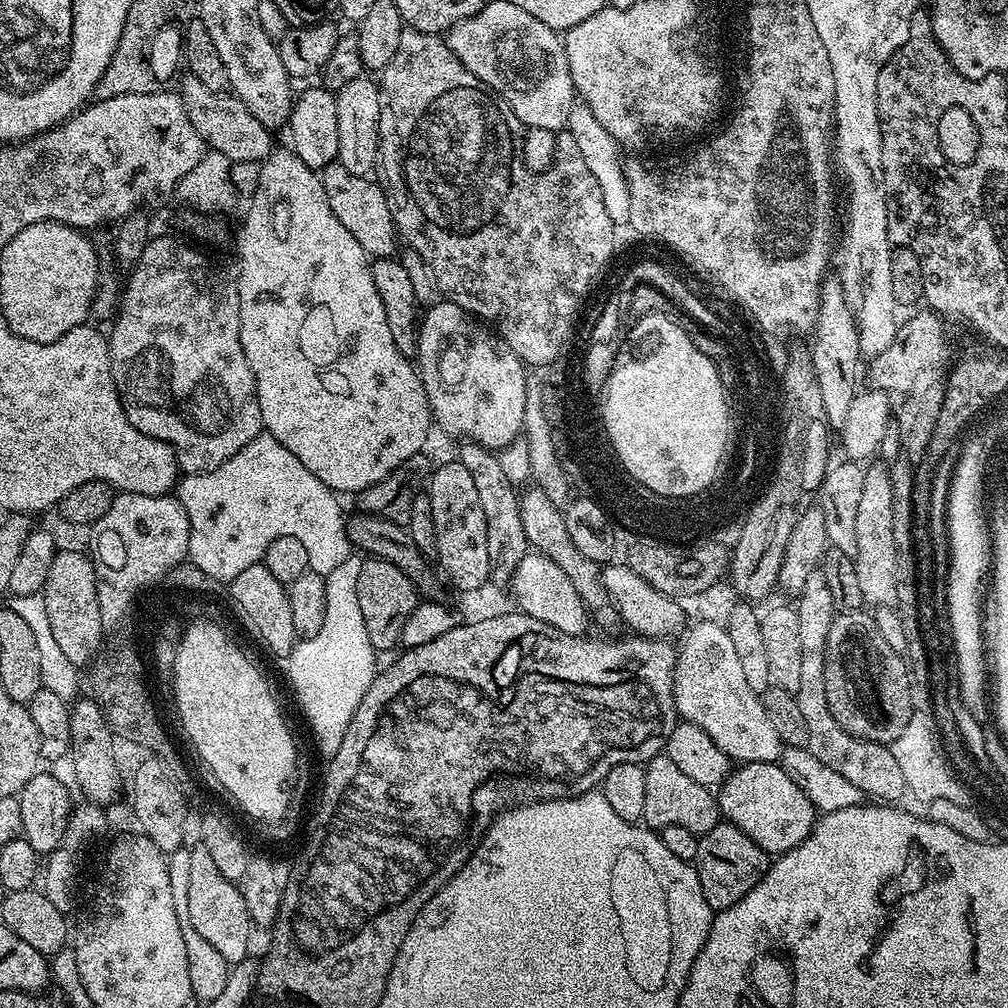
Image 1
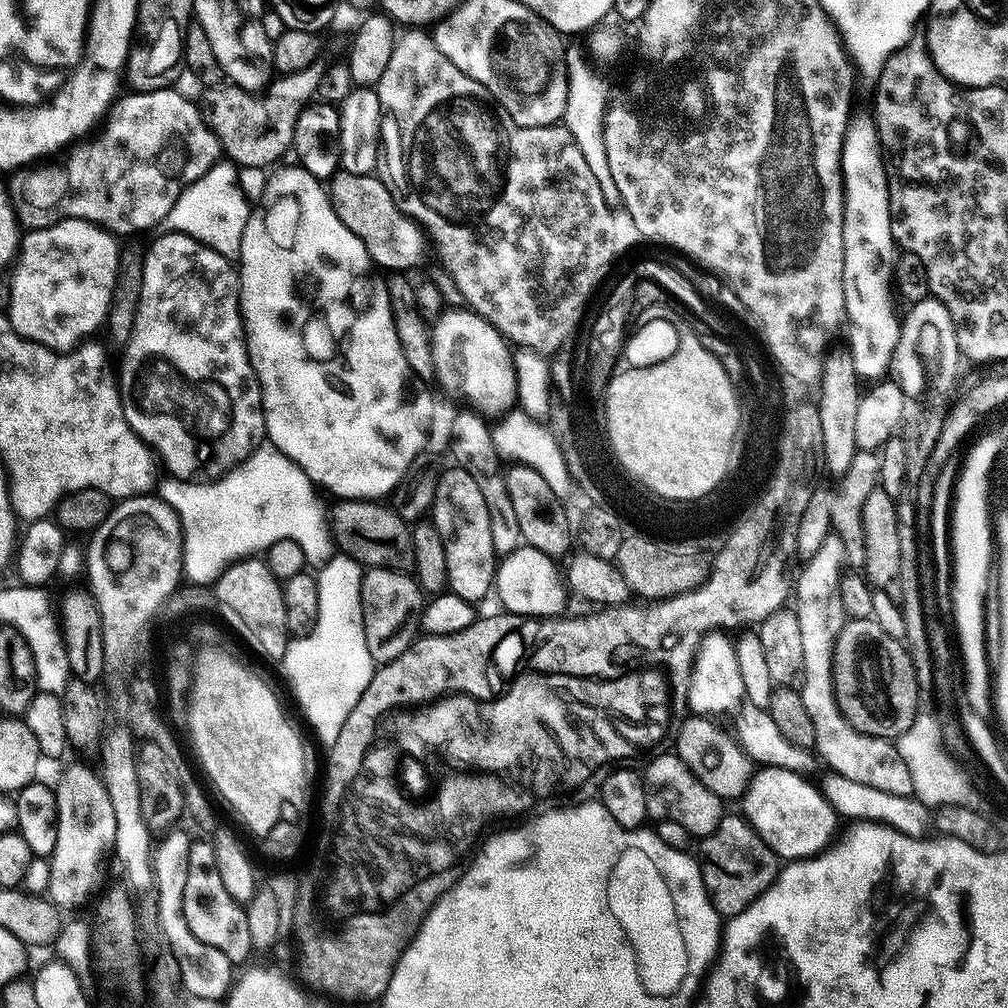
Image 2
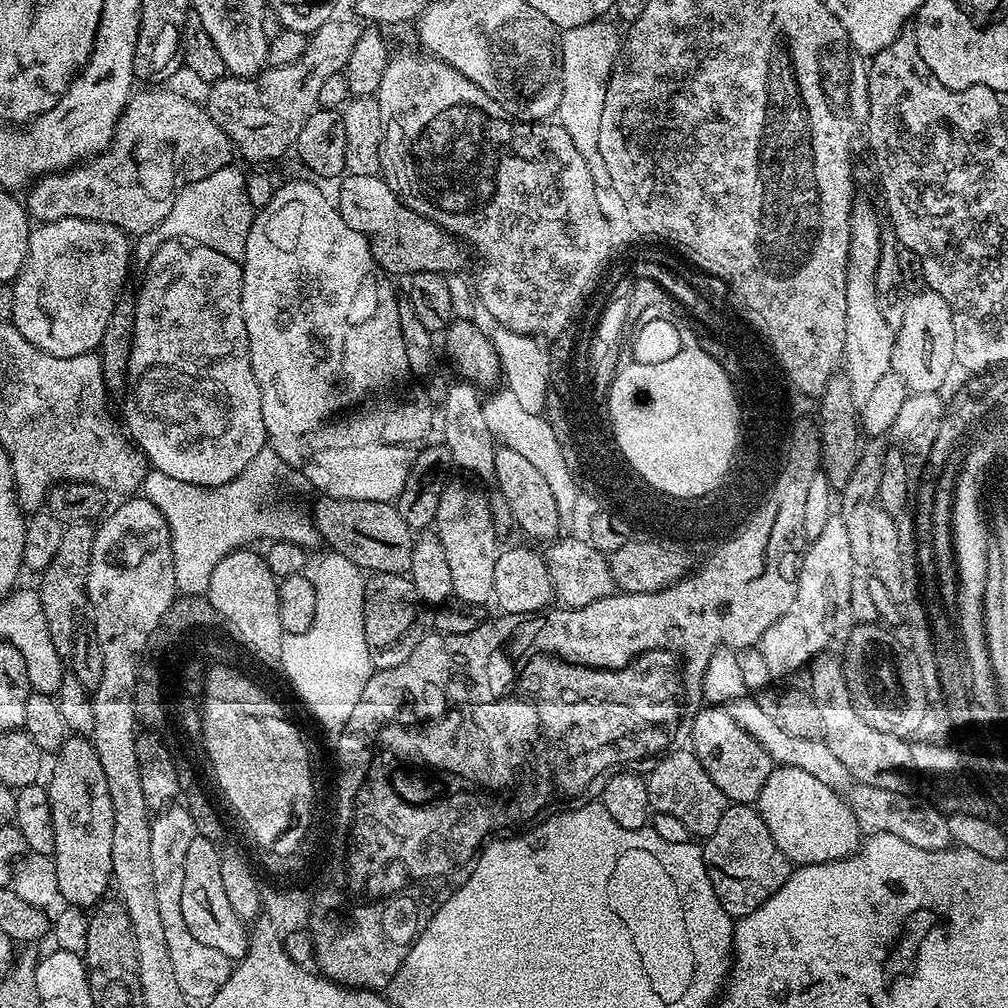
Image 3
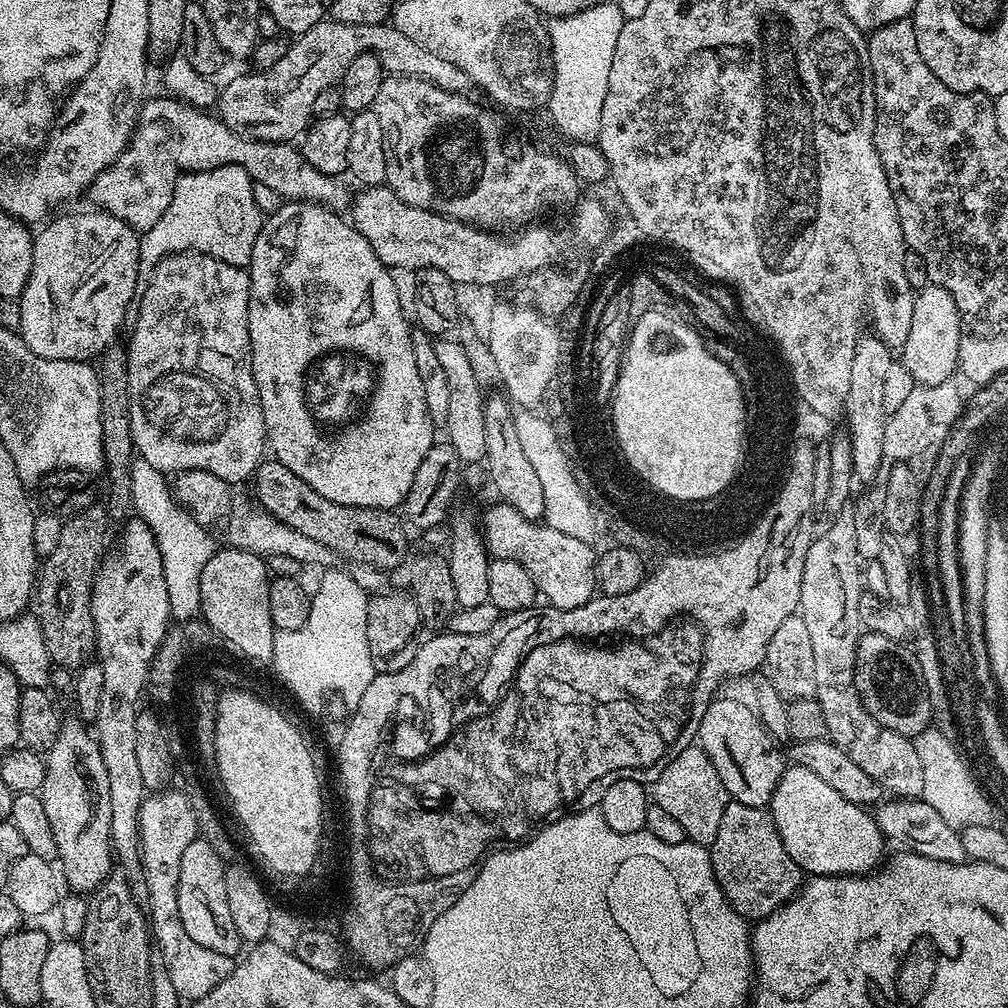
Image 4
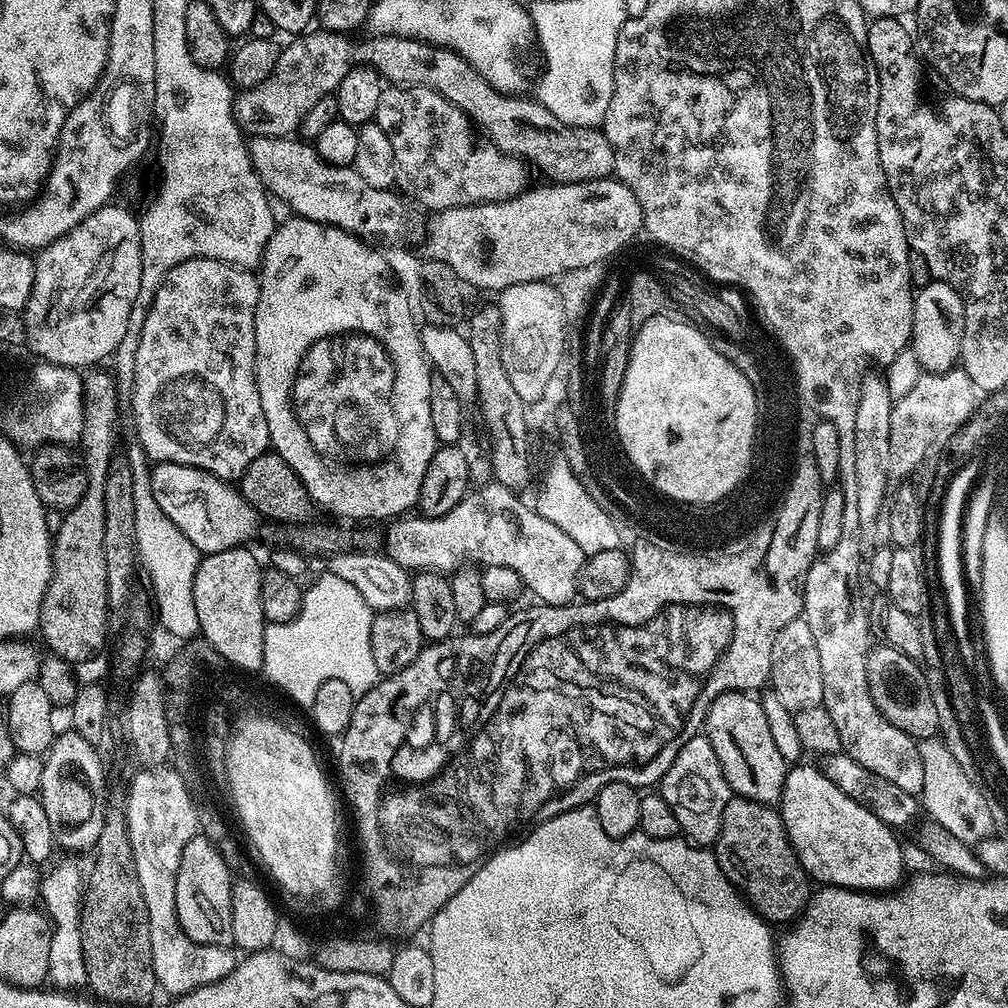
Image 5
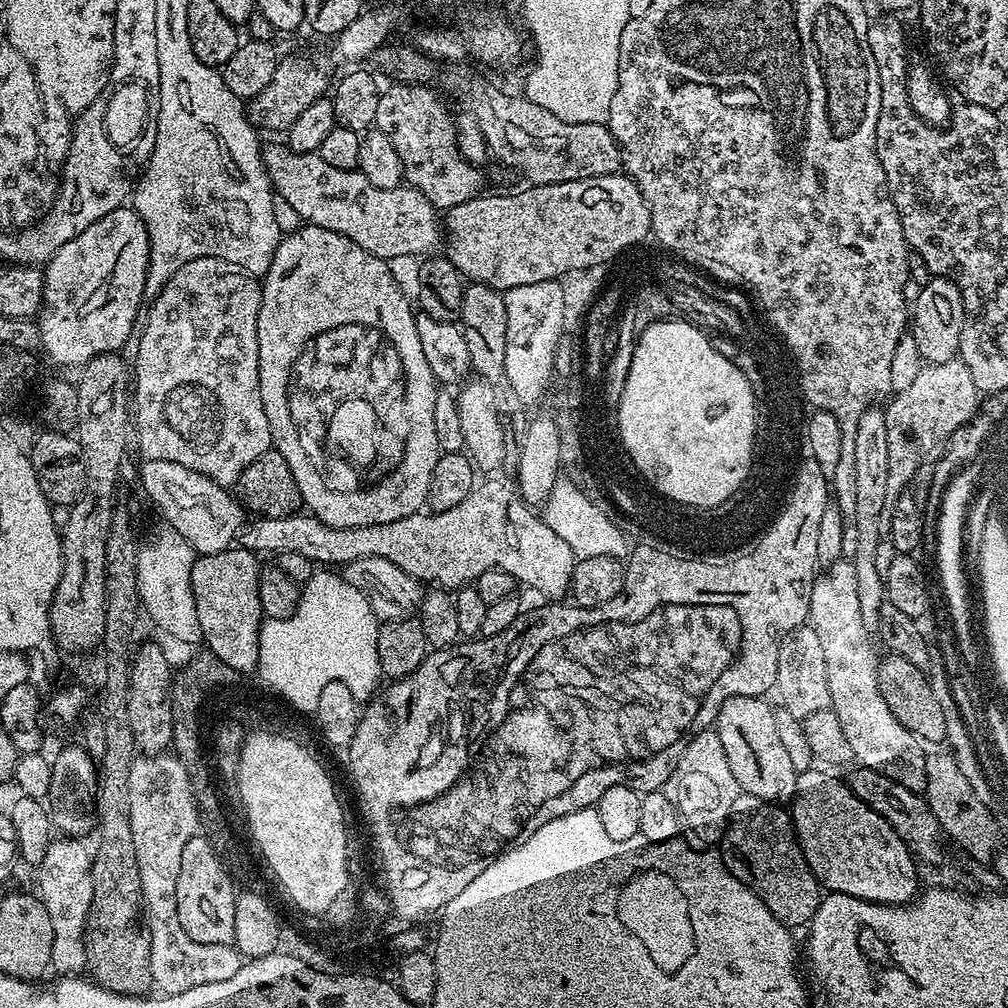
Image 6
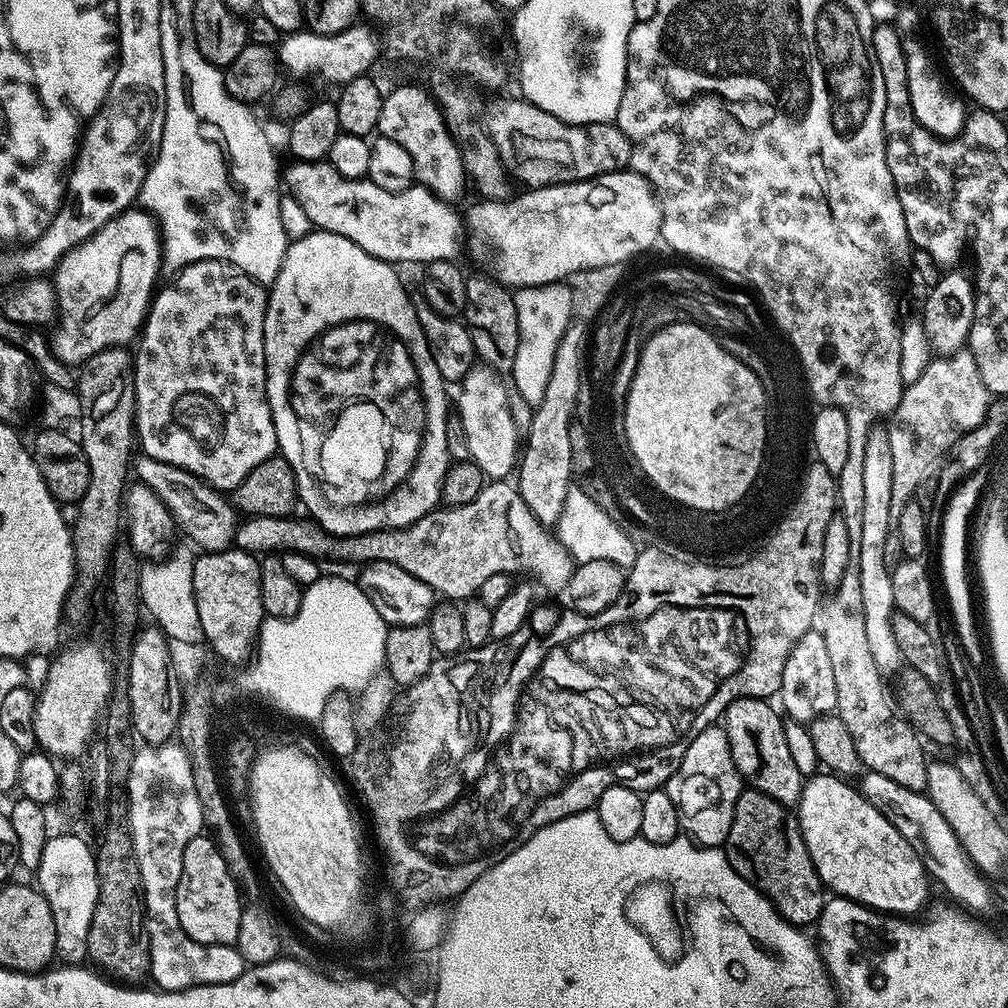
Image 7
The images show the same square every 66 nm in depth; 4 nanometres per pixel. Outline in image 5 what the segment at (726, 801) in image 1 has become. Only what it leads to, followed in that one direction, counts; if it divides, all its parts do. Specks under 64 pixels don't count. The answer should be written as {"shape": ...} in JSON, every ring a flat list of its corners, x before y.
{"shape":[[804,763,789,767,778,811,806,874,820,886,881,894,895,889,904,872,904,852,896,841,897,833,866,806,858,806,854,798,842,794,815,763]]}

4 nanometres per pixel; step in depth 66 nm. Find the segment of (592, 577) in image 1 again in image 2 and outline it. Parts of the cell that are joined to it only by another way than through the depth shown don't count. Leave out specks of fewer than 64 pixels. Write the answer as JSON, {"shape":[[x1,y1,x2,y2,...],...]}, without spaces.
{"shape":[[513,463,512,469,504,472,506,494,510,494,510,503,514,506,514,515,518,518,518,530,521,541,534,550,553,558,561,558,574,548,574,529,568,521,568,512,564,509,565,501,550,490,549,483,538,471,524,464]]}

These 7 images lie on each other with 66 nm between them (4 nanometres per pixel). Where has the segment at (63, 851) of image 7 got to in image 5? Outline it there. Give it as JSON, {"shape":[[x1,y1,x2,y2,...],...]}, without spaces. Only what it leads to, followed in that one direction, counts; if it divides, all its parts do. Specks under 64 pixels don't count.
{"shape":[[68,860,57,868,49,867,43,873,40,895,43,911,54,925,50,938,50,970,48,980,56,990,80,990,88,983,86,962,82,958,82,934,80,933,80,905,82,903,82,872,75,862]]}

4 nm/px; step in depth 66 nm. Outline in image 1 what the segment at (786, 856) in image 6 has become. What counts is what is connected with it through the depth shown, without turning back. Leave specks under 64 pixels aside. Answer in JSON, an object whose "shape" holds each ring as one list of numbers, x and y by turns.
{"shape":[[727,822,716,824,714,830,700,837,694,861,698,882,702,882,702,898,706,898,713,913,734,906,734,902,746,898,746,894,758,886,758,882,768,872,769,863,769,853,763,852,750,837,742,834,738,826]]}

